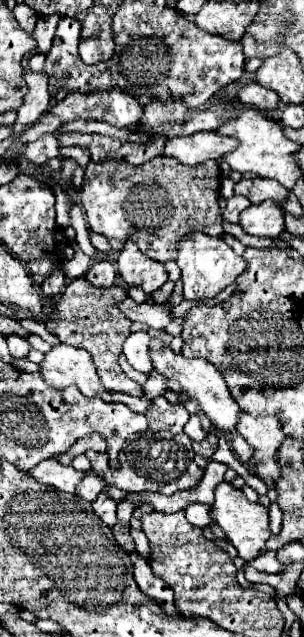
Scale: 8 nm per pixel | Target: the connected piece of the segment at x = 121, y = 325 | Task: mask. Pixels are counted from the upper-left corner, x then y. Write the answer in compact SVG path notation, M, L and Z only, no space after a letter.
M76 277L68 283L66 291L60 297L56 297L56 301L50 303L44 325L62 343L88 349L98 369L100 381L108 391L120 391L126 395L142 397L144 396L142 387L130 377L126 377L118 363L122 345L126 337L130 335L130 321L120 313L120 309L116 309L116 305L120 305L124 297L126 297L126 289L122 285L110 285L108 289L96 289L94 285L88 285L84 277Z

